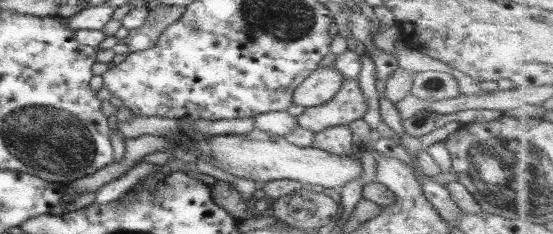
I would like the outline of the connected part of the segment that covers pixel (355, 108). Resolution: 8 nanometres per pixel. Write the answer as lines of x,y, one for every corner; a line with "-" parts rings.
342,77
342,84
332,99
325,104
307,107
295,119
298,126
316,134
335,126
348,126
352,121
361,119
367,113
366,109
366,100
364,100
364,94
362,94
357,80

